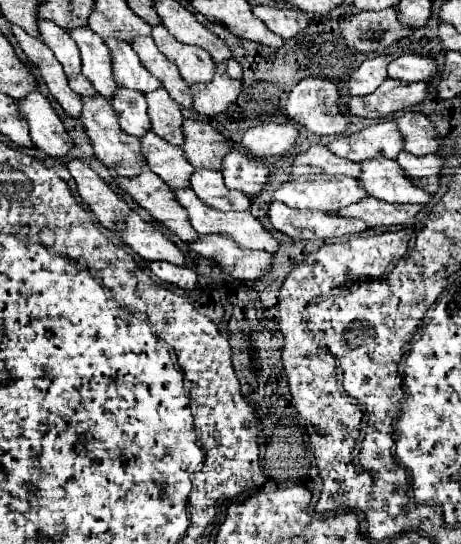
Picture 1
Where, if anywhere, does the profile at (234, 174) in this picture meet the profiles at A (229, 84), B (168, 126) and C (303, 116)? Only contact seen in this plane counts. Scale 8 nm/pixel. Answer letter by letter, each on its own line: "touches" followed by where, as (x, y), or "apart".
A: apart
B: apart
C: apart

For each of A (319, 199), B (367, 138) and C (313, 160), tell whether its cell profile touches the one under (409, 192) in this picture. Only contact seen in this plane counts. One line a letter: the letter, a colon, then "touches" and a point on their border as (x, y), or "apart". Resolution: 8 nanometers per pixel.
A: touches (363, 187)
B: touches (378, 157)
C: touches (360, 170)

